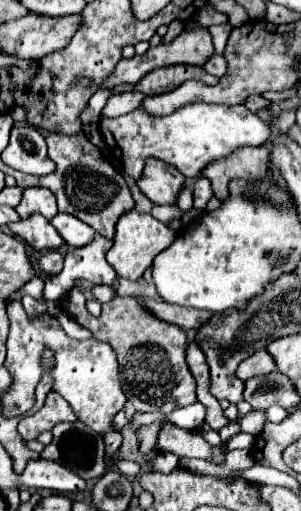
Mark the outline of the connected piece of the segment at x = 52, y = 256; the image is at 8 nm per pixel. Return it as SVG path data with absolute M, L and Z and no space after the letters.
M48 251L46 255L40 257L38 269L48 273L48 275L58 275L62 271L62 253L60 251Z

